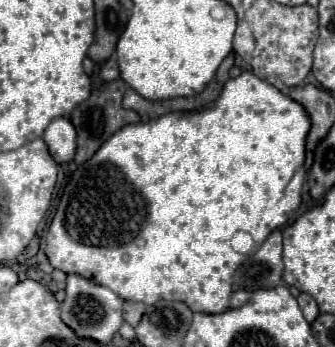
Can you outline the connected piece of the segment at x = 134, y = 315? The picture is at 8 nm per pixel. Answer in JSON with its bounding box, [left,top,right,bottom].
[123,302,145,326]

